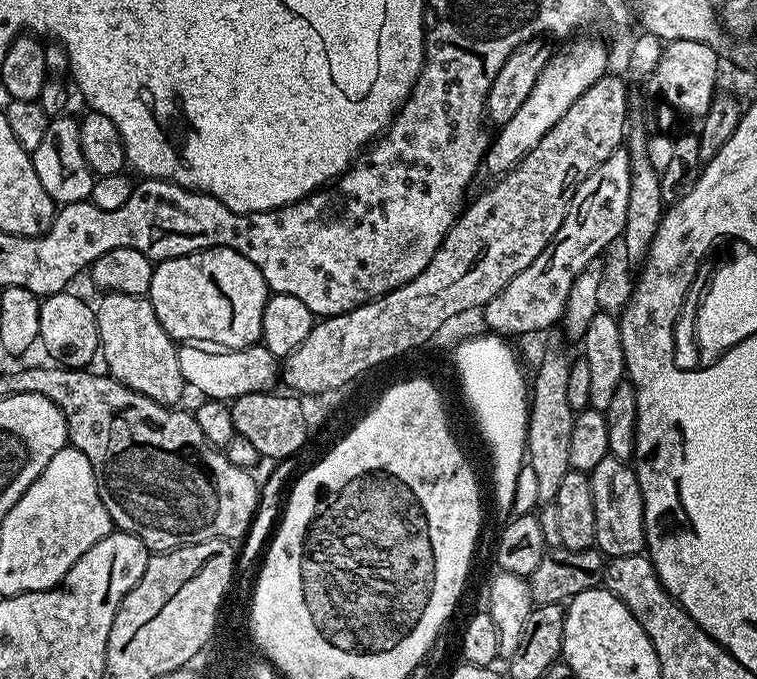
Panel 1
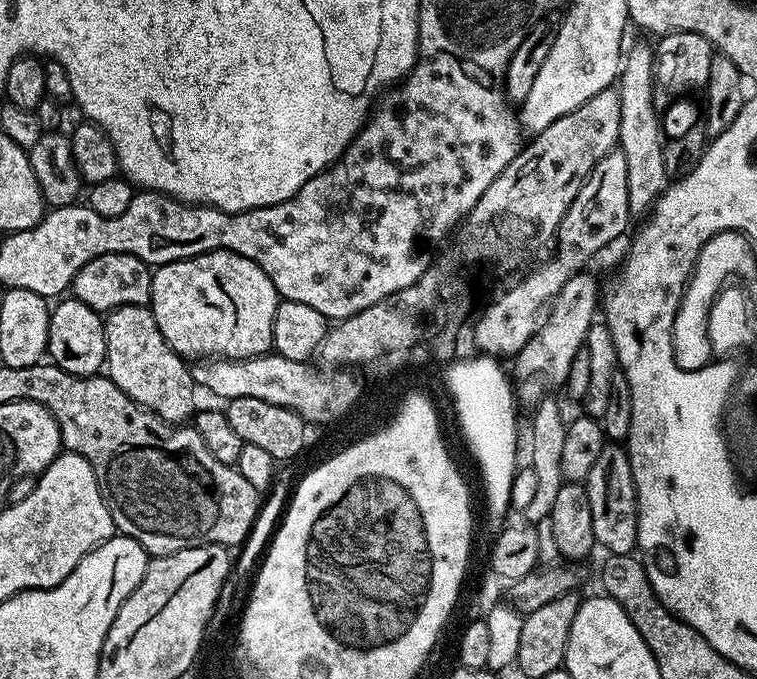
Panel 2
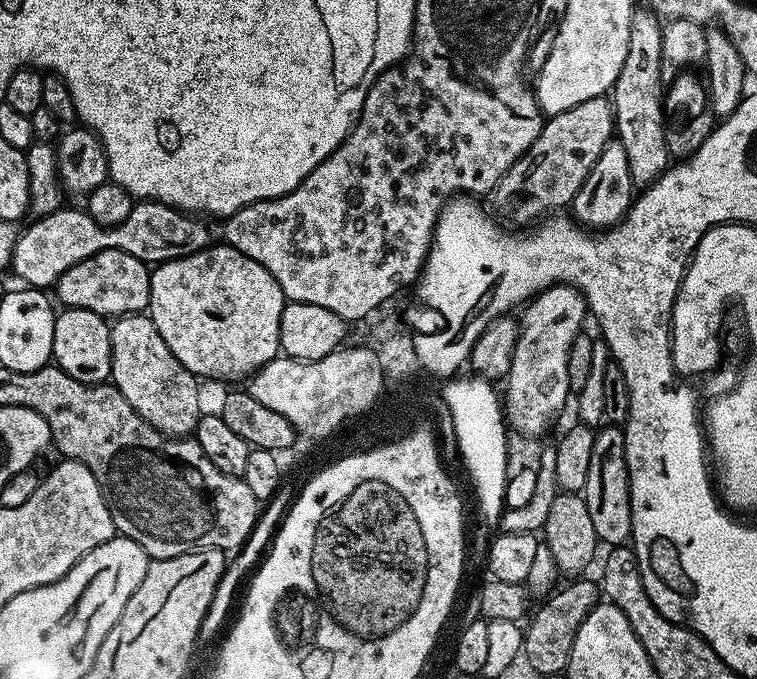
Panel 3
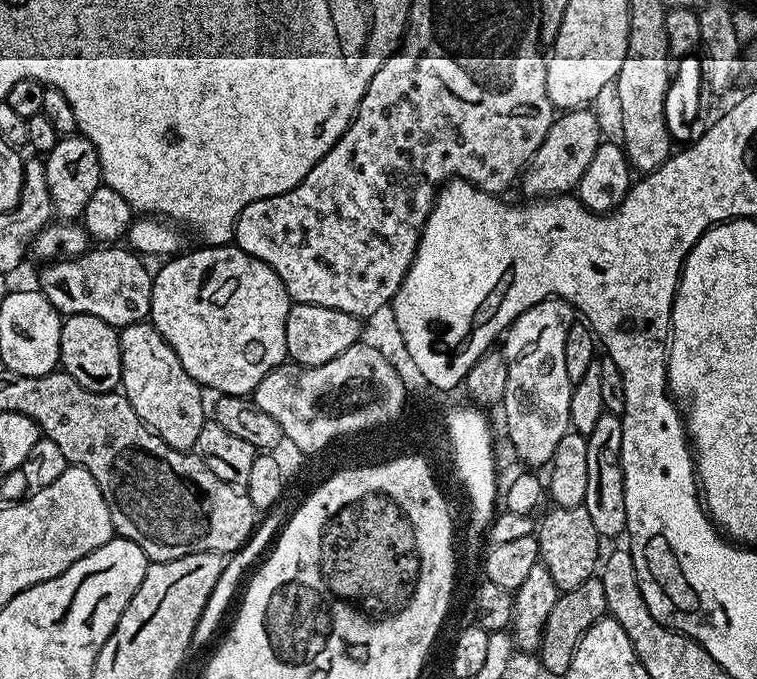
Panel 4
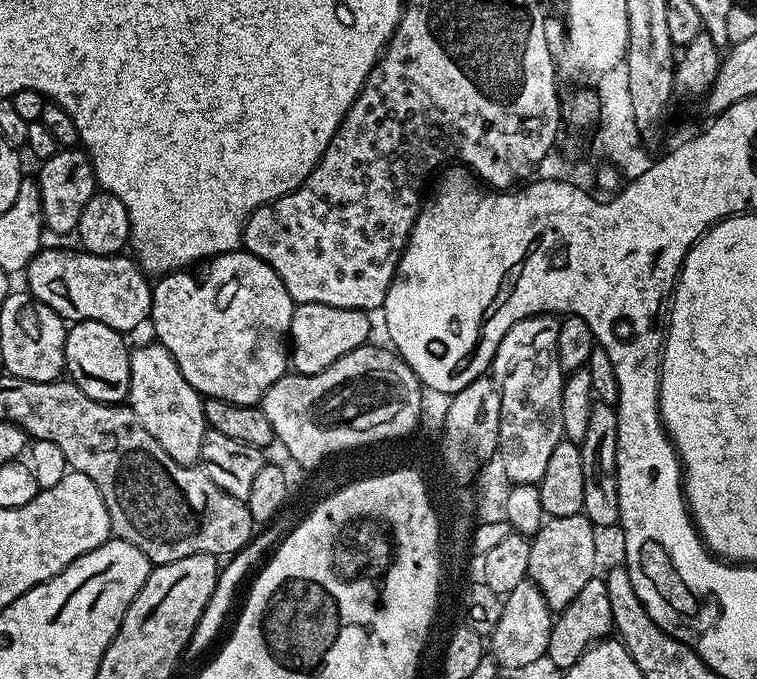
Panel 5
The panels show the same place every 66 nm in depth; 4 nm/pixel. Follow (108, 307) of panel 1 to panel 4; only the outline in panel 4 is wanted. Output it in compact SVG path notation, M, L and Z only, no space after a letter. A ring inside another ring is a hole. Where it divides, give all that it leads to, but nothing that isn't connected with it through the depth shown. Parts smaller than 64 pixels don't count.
M151 322L127 324L119 329L120 353L122 354L122 378L120 388L134 406L134 414L142 418L174 450L187 452L195 449L198 430L202 430L206 419L206 404L201 385L178 362L178 354L162 338L162 334Z

